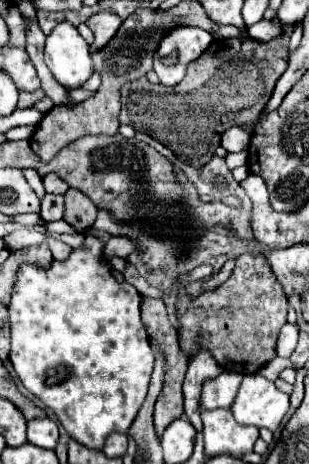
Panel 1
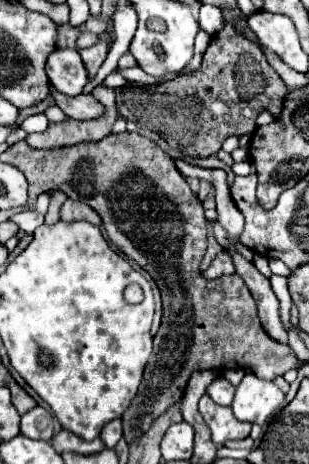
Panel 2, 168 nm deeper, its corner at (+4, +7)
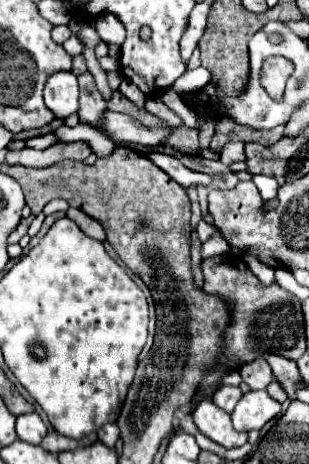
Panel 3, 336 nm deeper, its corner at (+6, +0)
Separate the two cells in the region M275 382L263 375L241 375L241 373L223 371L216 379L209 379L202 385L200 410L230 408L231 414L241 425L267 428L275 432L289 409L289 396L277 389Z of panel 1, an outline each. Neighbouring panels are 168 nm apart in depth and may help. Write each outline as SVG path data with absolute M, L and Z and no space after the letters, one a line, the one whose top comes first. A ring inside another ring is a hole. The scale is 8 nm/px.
M223 371L216 379L205 381L200 394L200 410L232 407L243 377L241 373Z
M245 375L230 407L241 425L267 428L275 432L289 409L289 396L263 375Z

